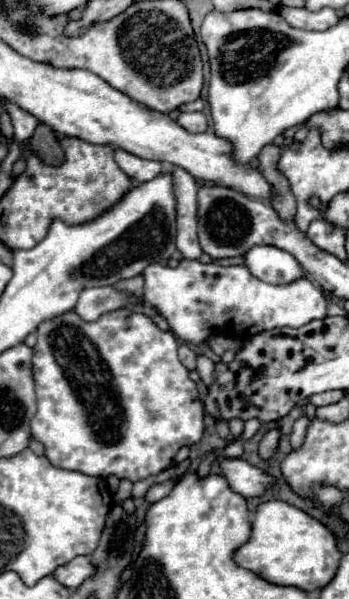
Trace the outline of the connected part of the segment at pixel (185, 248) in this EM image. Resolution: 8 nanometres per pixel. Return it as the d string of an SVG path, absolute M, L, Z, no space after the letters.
M169 169L173 177L173 193L177 197L177 249L185 259L199 259L201 247L197 241L197 181L185 169Z

